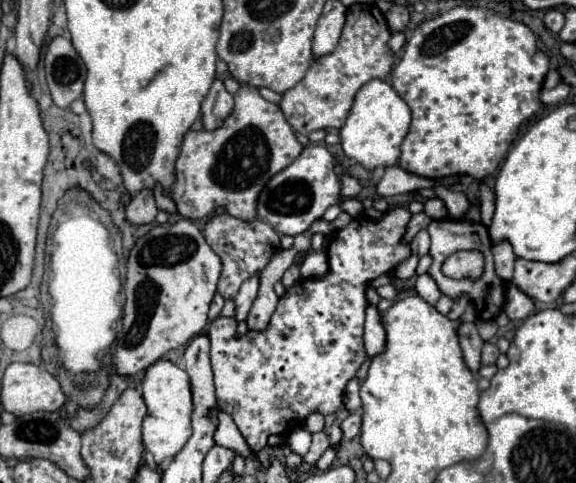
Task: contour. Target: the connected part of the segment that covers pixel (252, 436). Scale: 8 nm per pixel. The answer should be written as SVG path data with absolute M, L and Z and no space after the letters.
M404 207L390 209L384 213L382 221L370 221L364 217L352 219L350 225L340 229L328 243L330 273L320 279L302 279L292 289L288 289L280 299L266 331L248 331L244 337L236 337L236 319L220 315L210 323L208 337L218 407L234 419L238 431L254 453L266 445L268 435L286 435L292 429L304 425L312 411L328 415L342 407L344 387L366 359L362 341L364 309L368 307L366 287L378 275L394 271L398 263L410 255L410 245L400 243L408 221L410 211Z

